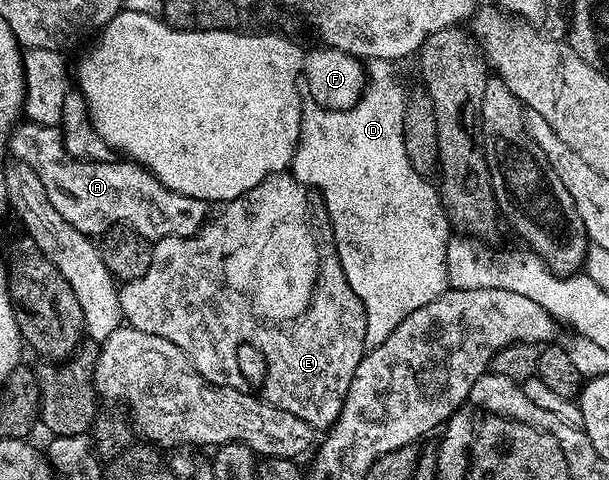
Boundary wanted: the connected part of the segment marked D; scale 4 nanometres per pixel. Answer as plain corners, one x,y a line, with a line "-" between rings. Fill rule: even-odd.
369,59
366,82
360,99
345,111
330,111
311,97
310,85
298,82
302,105
302,129
290,173
305,187
317,192
324,201
328,220
332,223
338,257
350,281
350,289
358,293
366,313
366,344
378,347
422,305
430,305
449,290
446,273
446,251
450,238
448,212
435,182
419,175
406,157
404,140
404,100
406,87
400,84
397,64
390,59

